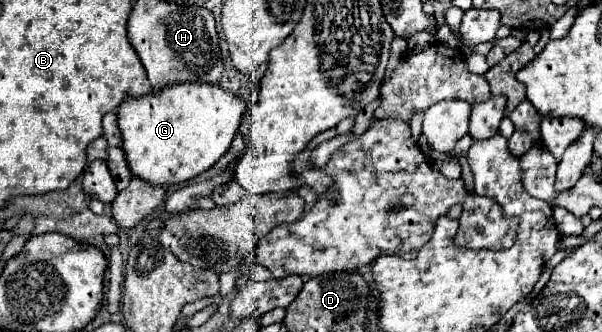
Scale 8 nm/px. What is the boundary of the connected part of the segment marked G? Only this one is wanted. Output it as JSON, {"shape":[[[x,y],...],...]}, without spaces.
{"shape":[[[175,84],[167,86],[159,92],[151,92],[143,98],[129,98],[119,108],[117,124],[123,138],[123,152],[129,164],[129,170],[135,178],[151,184],[151,186],[175,186],[181,182],[187,182],[201,172],[209,170],[231,146],[241,116],[245,110],[245,102],[229,92],[225,92],[221,86],[207,86],[207,84]]]}

